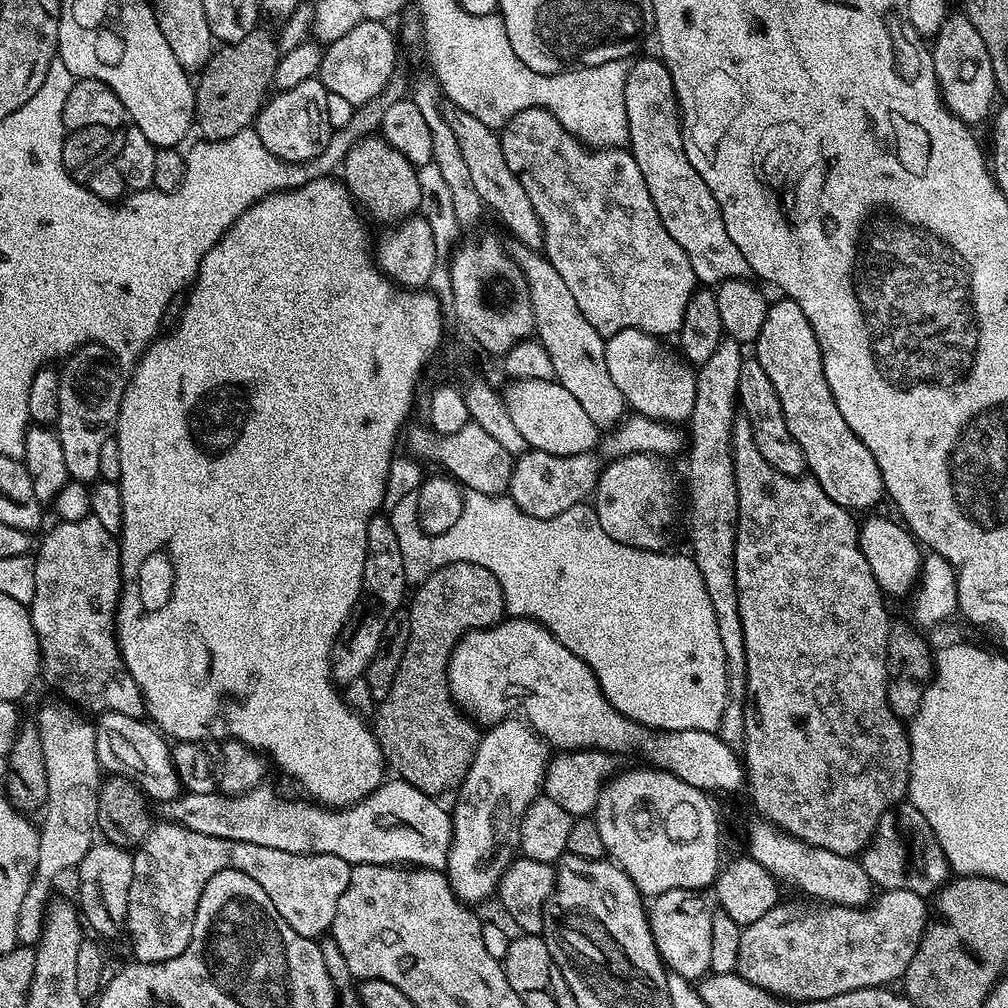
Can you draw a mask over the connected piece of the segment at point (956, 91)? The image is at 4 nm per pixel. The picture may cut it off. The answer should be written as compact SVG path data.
M950 14L937 30L930 47L944 103L964 124L977 126L976 124L982 123L984 119L985 123L993 115L998 89L994 78L994 62L990 58L986 42L982 40L982 34L978 34L967 16Z

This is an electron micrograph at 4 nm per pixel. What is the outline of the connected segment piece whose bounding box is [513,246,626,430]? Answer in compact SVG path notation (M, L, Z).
M520 246L513 251L513 256L527 280L527 289L530 290L536 327L535 339L550 356L556 383L566 386L566 390L570 390L570 394L578 398L582 410L586 410L590 422L594 422L597 429L615 428L625 419L626 405L622 390L618 390L618 386L614 386L610 379L610 370L606 366L605 337L601 336L598 330L594 330L590 322L586 322L586 314L582 314L574 294L543 253Z

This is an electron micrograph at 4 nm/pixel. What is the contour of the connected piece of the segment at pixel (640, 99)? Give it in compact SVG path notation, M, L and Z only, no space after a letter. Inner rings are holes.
M659 58L640 60L628 69L626 90L626 118L628 119L627 147L632 153L634 162L638 162L638 170L642 170L642 178L646 178L646 190L650 190L650 198L654 198L654 210L658 210L658 218L662 218L662 226L670 230L670 238L682 246L686 258L690 258L690 266L694 270L697 281L704 286L715 286L723 280L742 280L749 275L750 269L746 258L742 258L742 250L730 242L730 234L726 234L726 222L722 218L722 210L706 182L702 182L702 174L690 166L690 158L686 158L684 149L684 130L680 119L680 105L676 99L674 82L670 78L670 70Z

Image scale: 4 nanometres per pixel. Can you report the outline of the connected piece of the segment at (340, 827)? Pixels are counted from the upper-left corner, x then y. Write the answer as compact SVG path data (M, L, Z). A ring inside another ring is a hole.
M388 778L375 788L365 800L359 800L348 808L325 808L307 798L287 800L272 788L257 786L241 796L226 796L217 790L210 794L194 794L181 791L172 800L159 801L159 819L169 824L181 824L198 834L214 838L226 838L234 842L250 842L254 846L270 846L270 850L282 850L286 854L330 854L342 858L347 864L395 864L413 868L448 867L448 851L452 845L452 817L439 799L426 795L402 779Z

